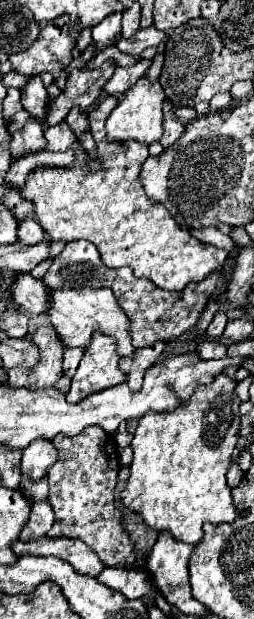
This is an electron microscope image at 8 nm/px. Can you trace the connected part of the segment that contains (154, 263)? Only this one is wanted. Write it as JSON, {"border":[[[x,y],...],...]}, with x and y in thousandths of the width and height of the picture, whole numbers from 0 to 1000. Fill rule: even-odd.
{"border":[[[398,229],[390,252],[406,255],[406,275],[350,278],[319,255],[319,236],[303,236],[311,268],[303,275],[248,275],[248,271],[185,271],[146,275],[106,288],[91,304],[91,317],[130,323],[138,330],[138,355],[185,375],[185,381],[217,391],[287,391],[287,388],[350,388],[382,397],[398,420],[421,433],[476,433],[508,430],[539,449],[594,452],[618,465],[713,472],[744,456],[791,456],[823,443],[854,439],[878,430],[894,410],[846,397],[815,397],[760,384],[744,372],[720,372],[673,355],[673,346],[642,339],[618,326],[571,320],[563,300],[547,294],[547,278],[571,252],[587,252],[579,236],[547,229]]]}

